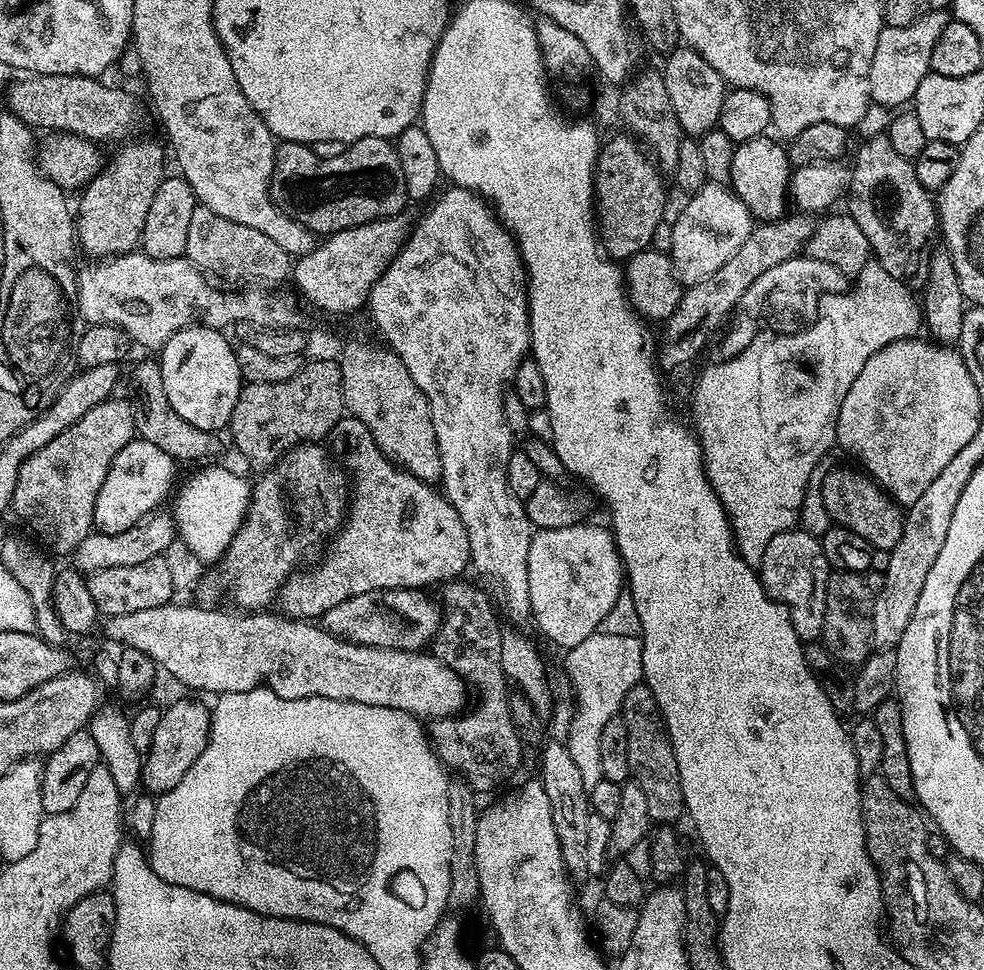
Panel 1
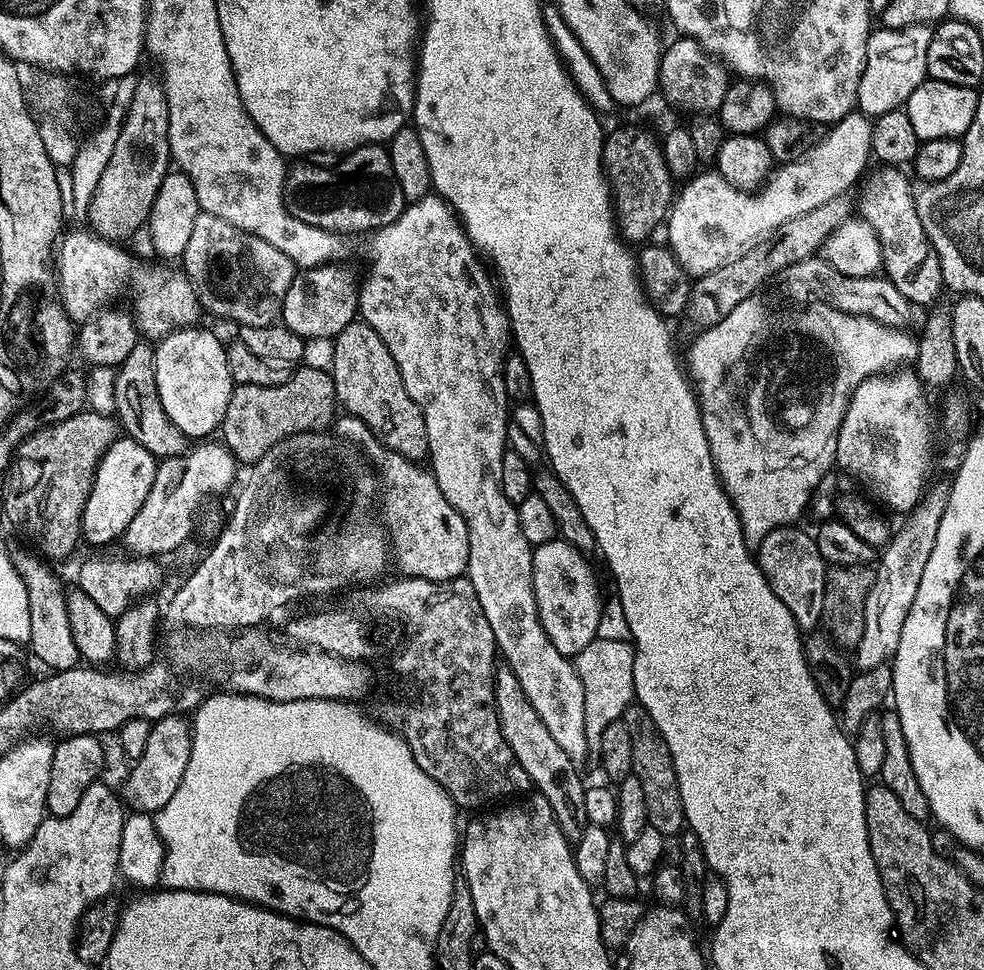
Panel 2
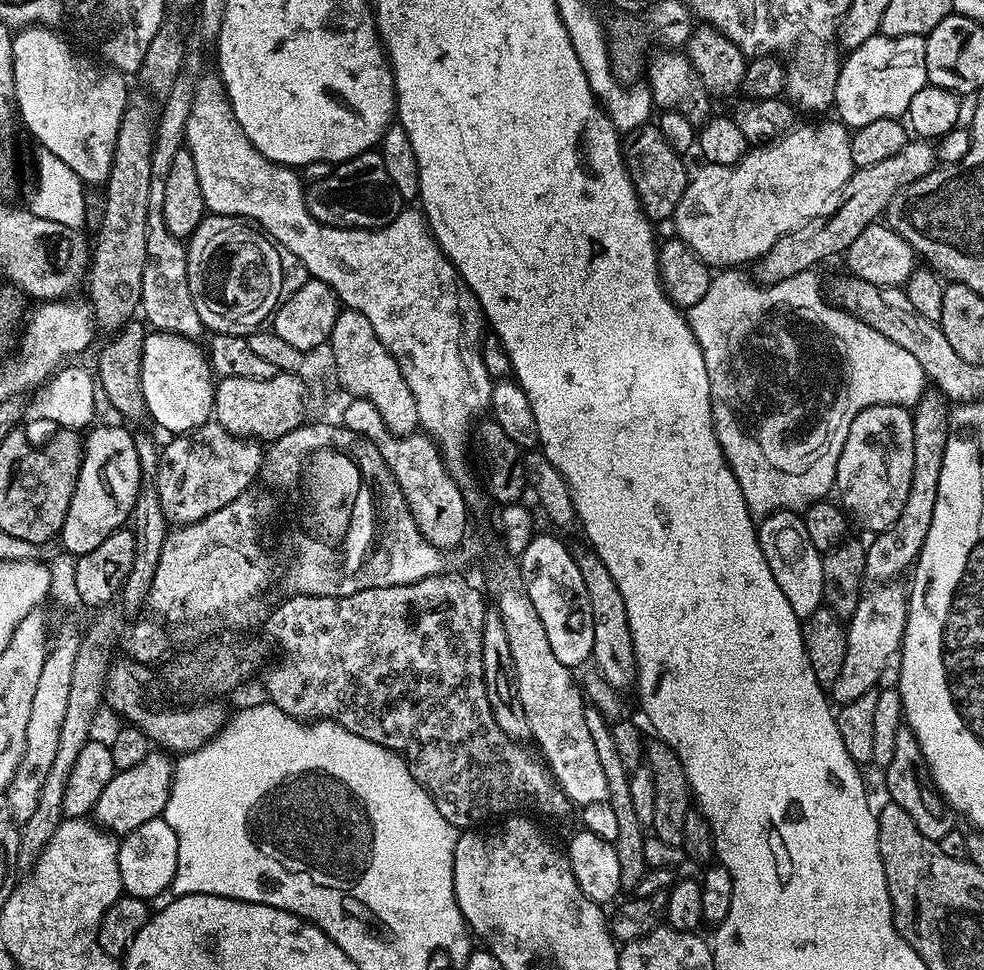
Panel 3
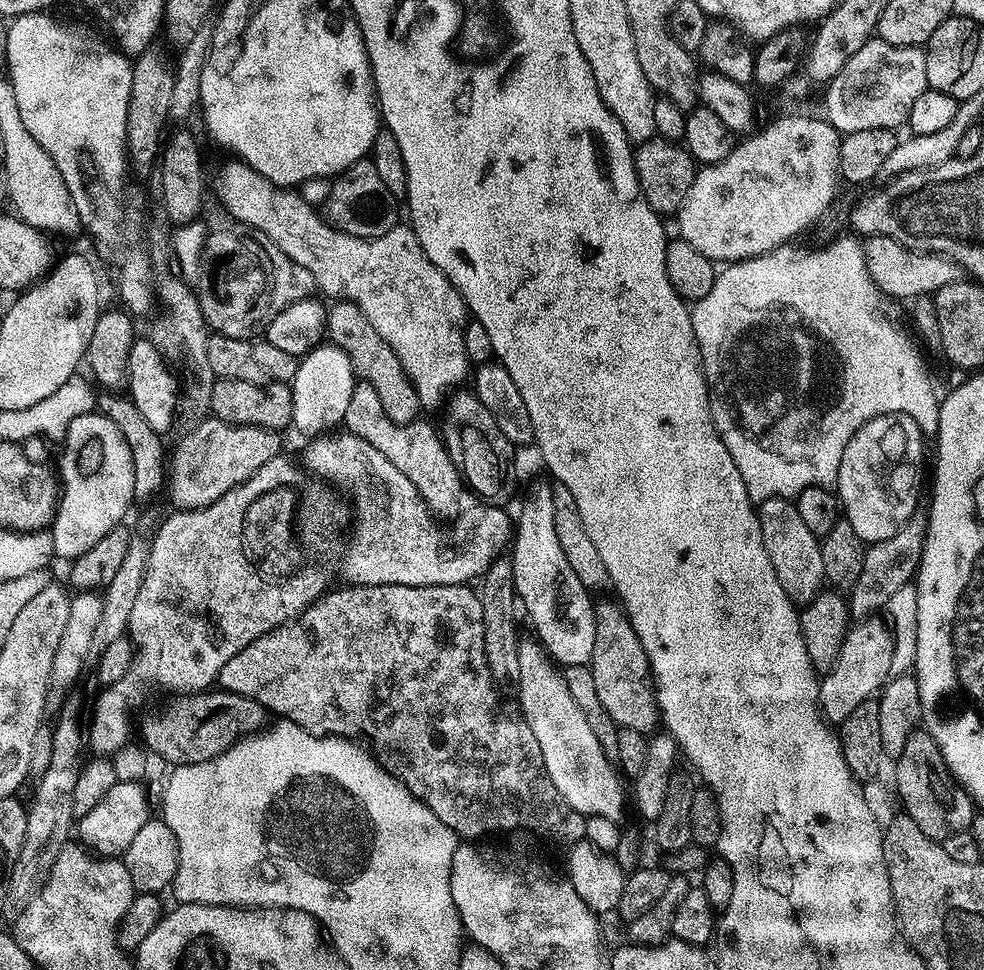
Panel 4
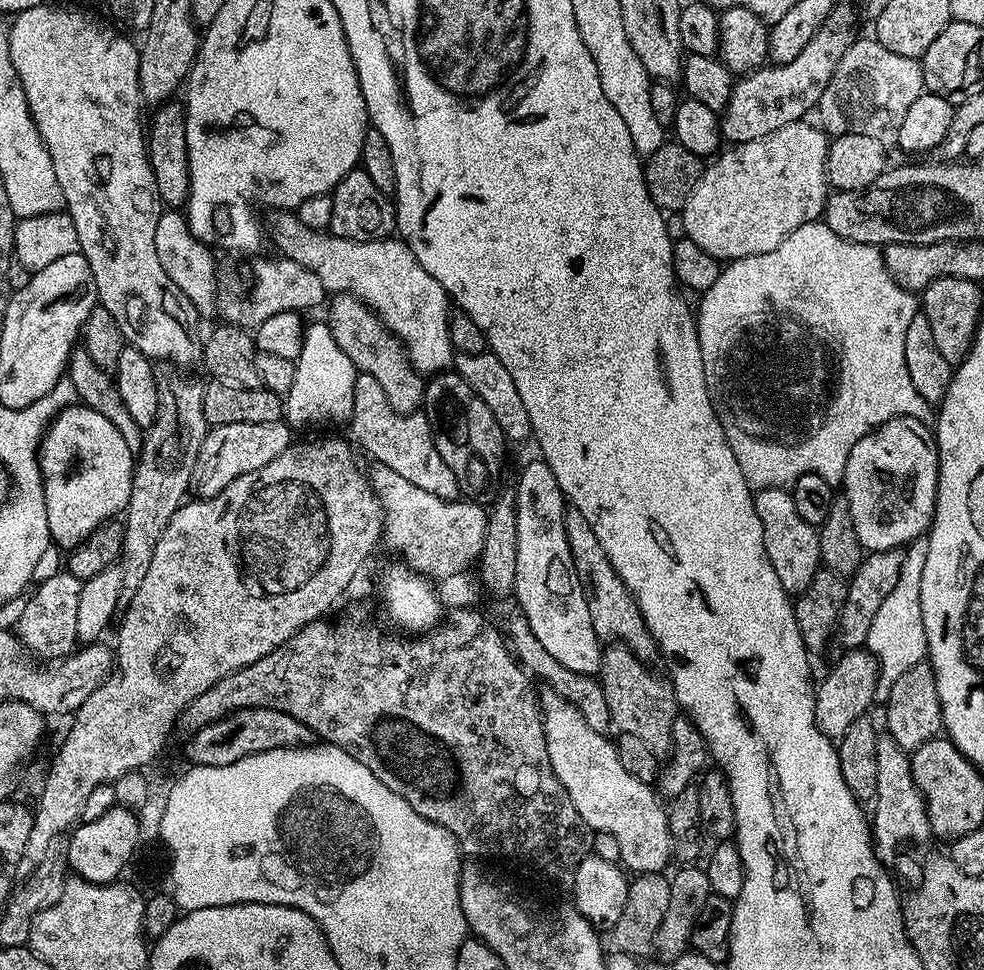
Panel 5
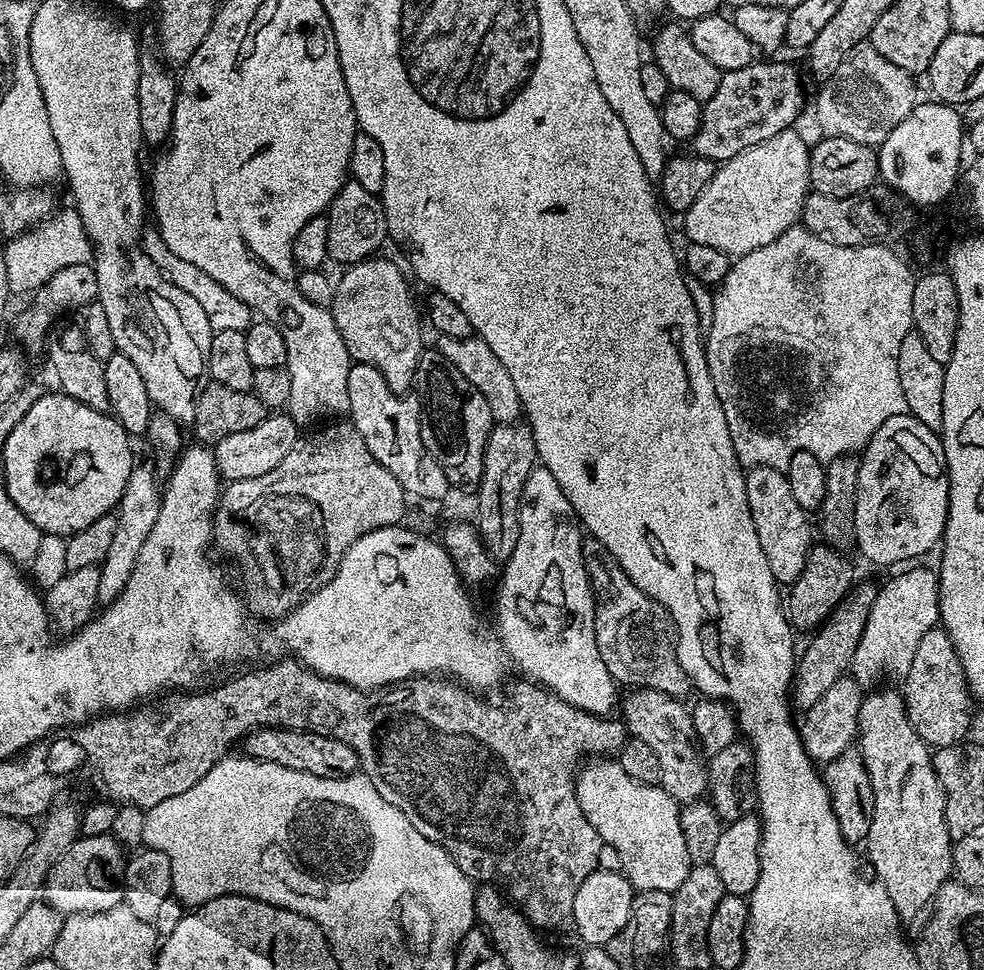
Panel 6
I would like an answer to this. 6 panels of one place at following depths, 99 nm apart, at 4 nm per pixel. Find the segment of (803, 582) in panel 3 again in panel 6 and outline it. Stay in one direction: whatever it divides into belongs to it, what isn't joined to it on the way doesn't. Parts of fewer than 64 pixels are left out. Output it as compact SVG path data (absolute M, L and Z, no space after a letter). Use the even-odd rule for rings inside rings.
M753 468L745 475L744 481L746 502L750 506L750 518L754 518L758 542L762 542L762 554L766 554L772 562L782 550L780 580L783 585L790 586L798 578L798 574L802 574L802 566L806 566L808 551L814 543L814 528L813 525L812 528L808 525L809 513L798 506L798 501L790 490L788 477L779 468Z

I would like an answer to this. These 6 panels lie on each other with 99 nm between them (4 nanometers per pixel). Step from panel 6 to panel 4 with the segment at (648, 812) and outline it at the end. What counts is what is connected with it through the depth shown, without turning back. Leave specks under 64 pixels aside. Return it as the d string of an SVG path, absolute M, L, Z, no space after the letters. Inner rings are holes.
M521 639L518 646L518 691L520 708L528 723L527 731L534 734L538 750L542 750L544 773L550 782L554 782L558 794L562 794L562 798L566 798L566 802L570 802L570 806L585 818L602 816L619 821L624 812L621 773L614 767L613 761L606 758L602 746L598 746L598 738L594 738L594 730L590 730L590 722L586 722L582 706L574 702L557 661L549 656L548 649L539 639L531 639Z

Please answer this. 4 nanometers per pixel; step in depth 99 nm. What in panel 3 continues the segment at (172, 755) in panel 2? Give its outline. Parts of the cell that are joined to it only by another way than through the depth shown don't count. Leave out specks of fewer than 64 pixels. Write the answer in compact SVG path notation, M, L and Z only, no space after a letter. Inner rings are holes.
M154 750L146 754L138 766L130 766L130 770L122 770L110 778L106 790L102 790L102 798L98 798L96 803L95 819L113 834L127 834L138 830L142 822L163 817L164 807L172 793L173 771L174 760L167 751Z

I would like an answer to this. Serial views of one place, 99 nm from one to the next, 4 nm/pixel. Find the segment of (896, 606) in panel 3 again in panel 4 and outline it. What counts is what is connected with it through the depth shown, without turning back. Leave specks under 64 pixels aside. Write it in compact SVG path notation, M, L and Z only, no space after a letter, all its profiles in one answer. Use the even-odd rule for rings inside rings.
M864 618L853 623L842 642L842 654L834 670L823 673L820 681L820 710L825 720L839 726L861 702L873 699L893 675L891 668L893 635L891 627L878 618Z

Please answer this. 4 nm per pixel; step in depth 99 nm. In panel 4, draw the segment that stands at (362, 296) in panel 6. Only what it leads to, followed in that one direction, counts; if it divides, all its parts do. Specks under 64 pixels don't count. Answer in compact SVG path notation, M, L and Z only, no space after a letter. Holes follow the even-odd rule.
M348 300L335 301L328 308L326 332L331 343L341 348L346 358L350 358L353 373L363 383L374 386L374 391L378 393L378 398L382 402L382 410L386 410L386 414L394 423L411 424L421 415L420 399L402 370L402 362L398 362L394 350L390 350L390 346L380 337L378 330L370 326L366 314L362 314L358 306L354 306Z

